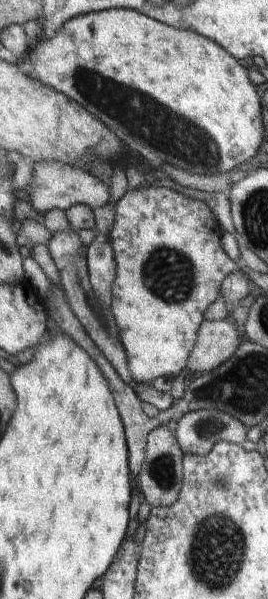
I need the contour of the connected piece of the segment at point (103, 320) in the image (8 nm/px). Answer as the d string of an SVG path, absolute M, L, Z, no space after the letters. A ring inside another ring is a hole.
M70 226L68 231L55 232L47 246L52 254L52 258L54 258L54 262L56 262L58 266L58 270L60 270L62 288L65 291L66 300L68 300L70 308L72 308L74 314L76 314L76 318L80 320L80 324L84 326L88 335L94 340L98 348L102 350L104 356L110 360L112 366L116 368L116 372L122 376L122 380L128 382L128 384L136 390L136 394L138 394L141 400L148 402L148 404L154 406L159 412L168 410L174 402L170 392L156 391L152 386L148 386L146 383L140 384L135 382L134 376L132 376L132 372L130 368L128 368L128 356L126 348L124 348L123 339L120 336L120 328L112 312L105 312L103 310L100 300L96 298L96 294L93 291L87 262L87 247L84 246L84 242L80 240L77 230Z

